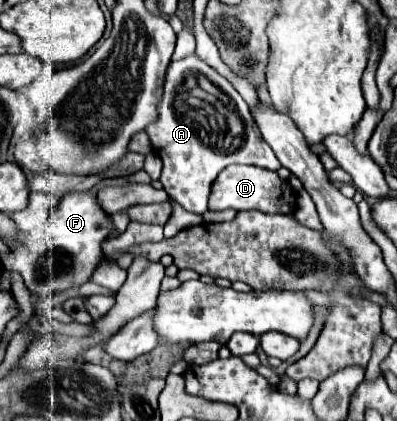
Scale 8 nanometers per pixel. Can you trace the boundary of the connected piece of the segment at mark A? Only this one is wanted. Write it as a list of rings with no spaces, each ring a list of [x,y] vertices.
[[[197,53],[169,63],[167,75],[165,75],[165,85],[163,85],[163,99],[159,103],[159,117],[155,123],[149,123],[145,127],[145,133],[151,139],[153,151],[163,161],[163,189],[183,209],[193,211],[193,213],[207,211],[211,183],[217,179],[217,175],[227,165],[245,163],[245,165],[257,165],[257,167],[263,167],[269,171],[277,171],[281,167],[273,149],[261,137],[261,133],[255,125],[255,119],[251,117],[249,107],[243,101],[243,97],[223,75],[219,75],[213,67],[209,67],[205,61],[201,61],[197,57]]]

